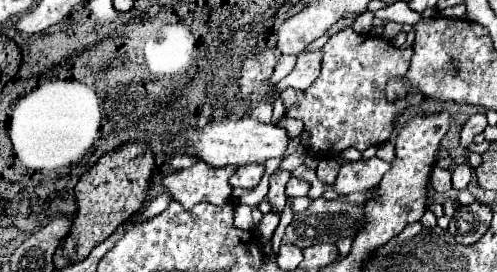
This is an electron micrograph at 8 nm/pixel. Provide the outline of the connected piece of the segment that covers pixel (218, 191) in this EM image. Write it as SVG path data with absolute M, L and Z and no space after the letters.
M196 163L188 169L174 171L162 177L162 185L174 201L182 203L184 209L192 209L202 201L212 205L224 205L230 201L230 177L236 169L220 167L212 169L206 163Z

